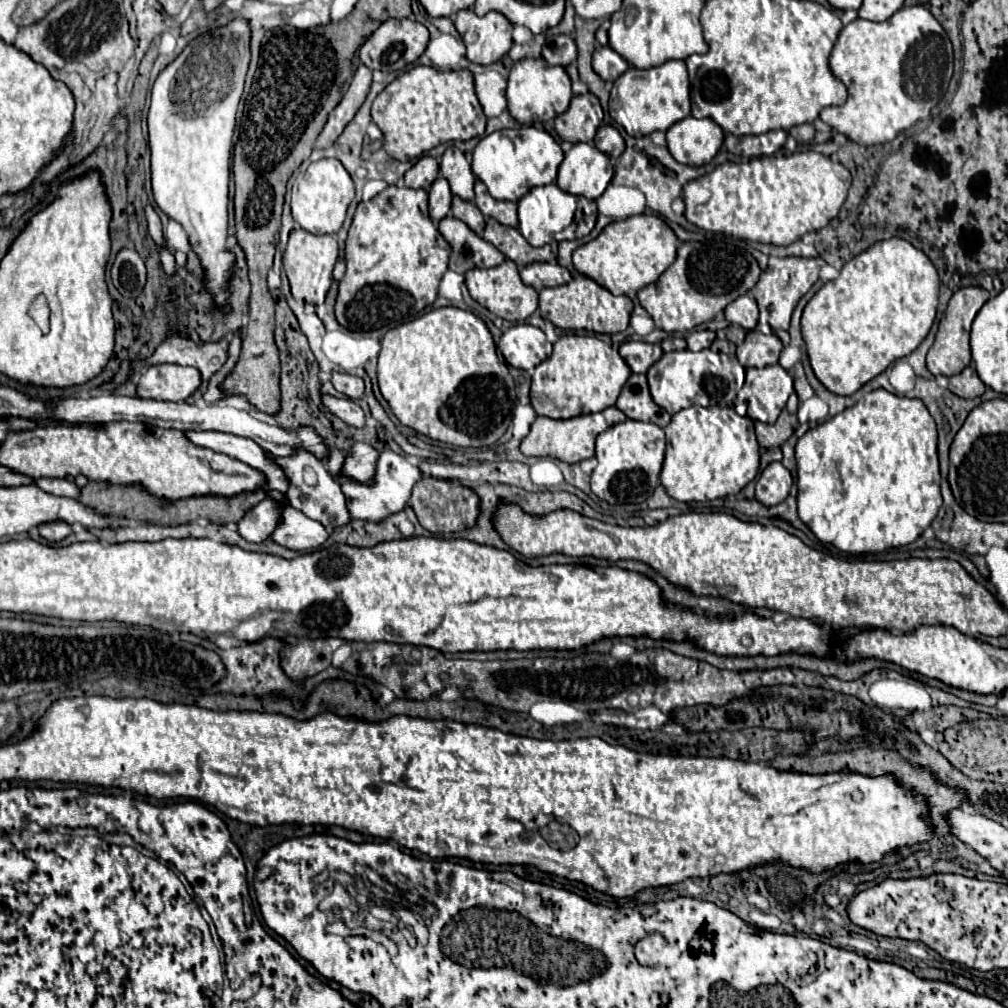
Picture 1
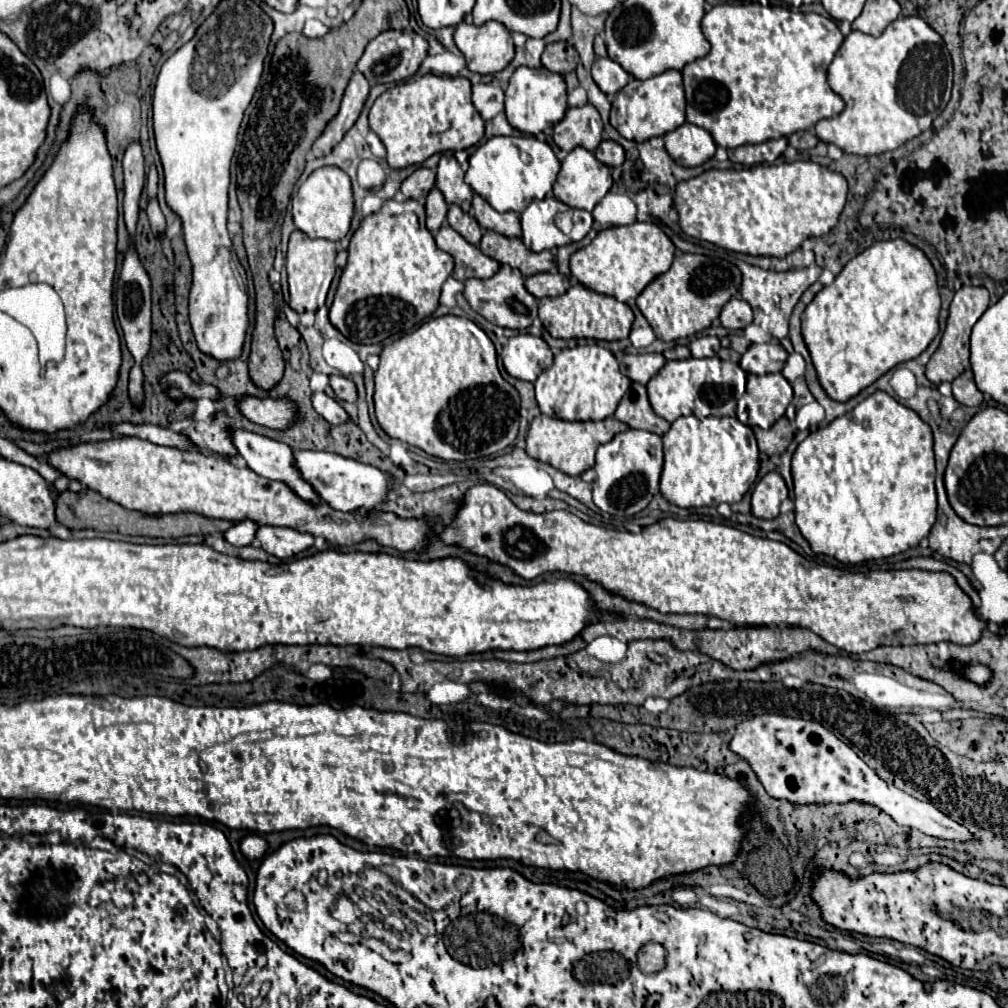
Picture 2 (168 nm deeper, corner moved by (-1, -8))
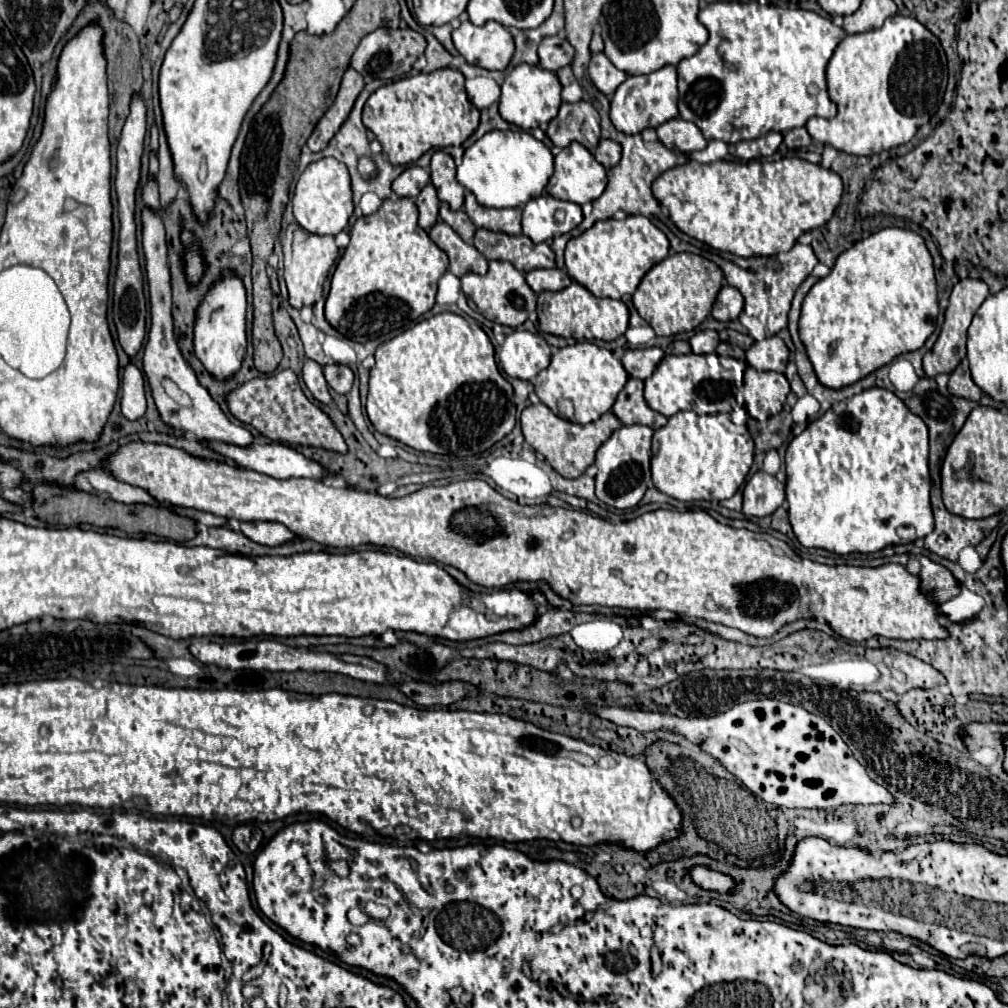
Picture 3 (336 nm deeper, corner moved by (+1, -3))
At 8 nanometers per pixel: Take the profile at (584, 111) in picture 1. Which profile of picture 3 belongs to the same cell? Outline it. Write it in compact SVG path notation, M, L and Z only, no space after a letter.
M588 102L562 104L558 116L550 122L546 134L560 148L566 148L572 142L580 142L592 152L600 142L598 112Z

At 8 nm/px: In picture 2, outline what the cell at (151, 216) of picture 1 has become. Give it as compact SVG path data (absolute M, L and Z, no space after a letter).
M152 165L150 167L149 173L147 174L146 180L146 190L149 199L153 199L156 197L158 189L158 180L159 180L158 172L156 170L156 167Z

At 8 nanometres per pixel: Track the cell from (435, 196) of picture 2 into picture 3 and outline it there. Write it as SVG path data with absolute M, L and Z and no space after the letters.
M426 184L422 188L422 192L416 198L416 206L418 206L418 212L420 212L418 224L428 232L434 226L434 222L438 220L438 206L440 206L440 200L438 200L432 184Z

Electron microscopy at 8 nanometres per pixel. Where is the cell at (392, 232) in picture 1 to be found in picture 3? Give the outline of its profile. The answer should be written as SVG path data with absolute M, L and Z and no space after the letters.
M410 198L384 200L380 210L356 220L326 300L326 320L354 342L386 342L434 306L436 286L448 268L448 256L418 226L418 208Z

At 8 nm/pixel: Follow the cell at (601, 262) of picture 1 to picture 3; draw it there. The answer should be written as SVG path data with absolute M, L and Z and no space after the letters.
M626 216L624 220L602 220L566 244L566 272L586 286L596 298L616 298L634 294L644 274L668 256L670 244L646 216Z

